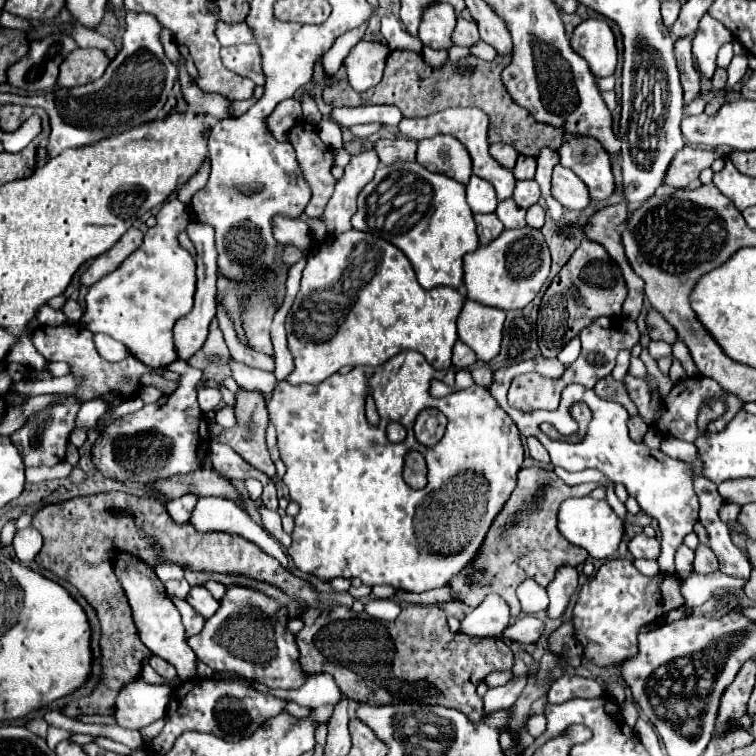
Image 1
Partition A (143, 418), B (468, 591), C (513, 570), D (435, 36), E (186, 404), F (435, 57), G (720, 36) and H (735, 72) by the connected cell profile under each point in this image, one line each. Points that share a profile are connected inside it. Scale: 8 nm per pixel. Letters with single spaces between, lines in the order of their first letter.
A E
B C
D
F
G
H

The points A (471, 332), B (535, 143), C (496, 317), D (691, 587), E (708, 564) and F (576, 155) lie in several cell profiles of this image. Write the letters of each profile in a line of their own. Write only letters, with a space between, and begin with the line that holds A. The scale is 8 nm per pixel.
A C
B
D
E
F

